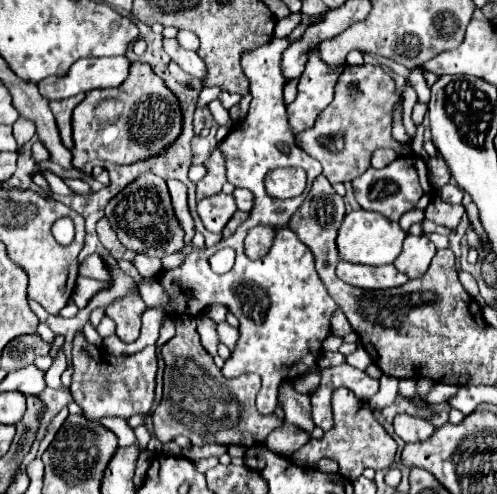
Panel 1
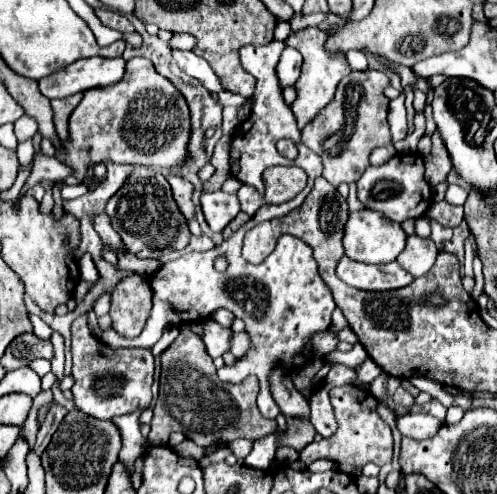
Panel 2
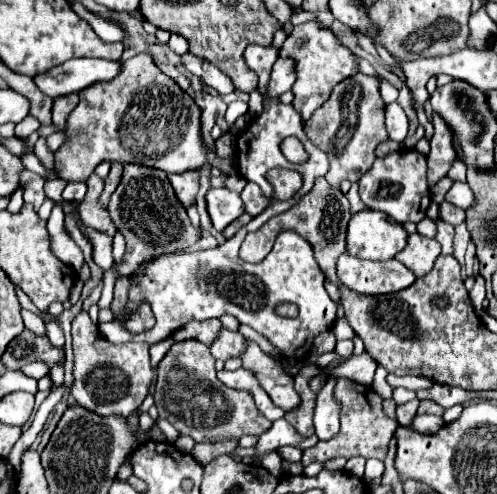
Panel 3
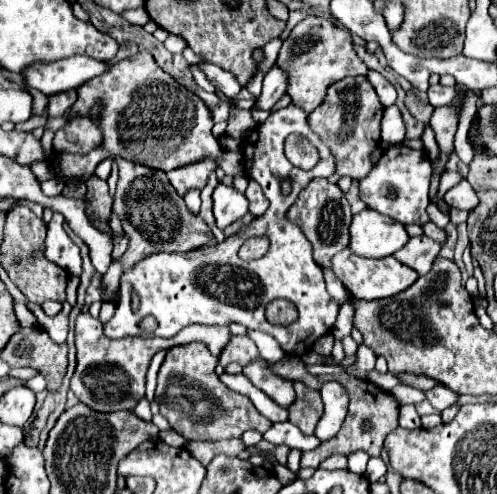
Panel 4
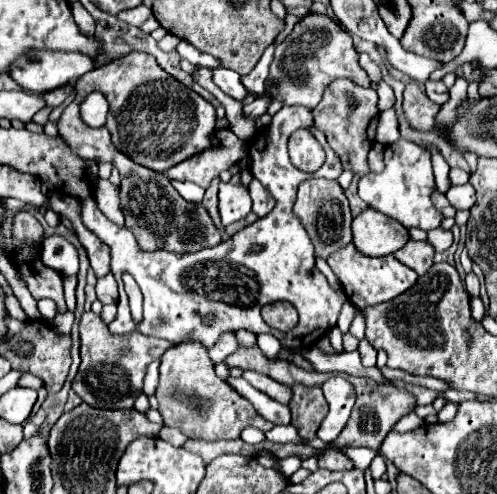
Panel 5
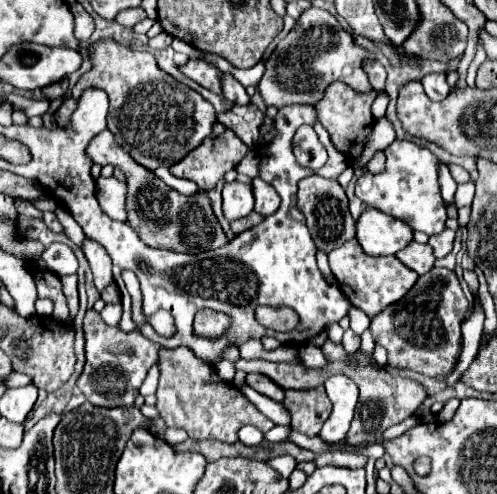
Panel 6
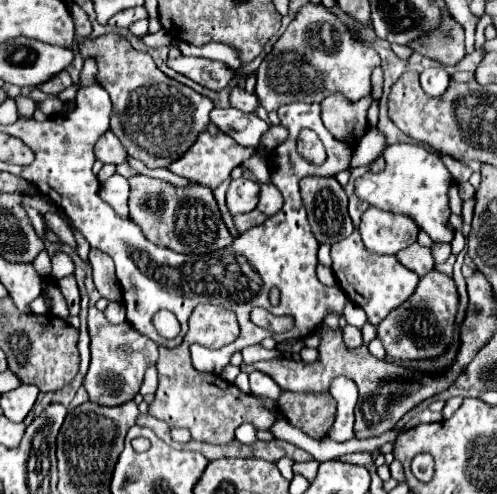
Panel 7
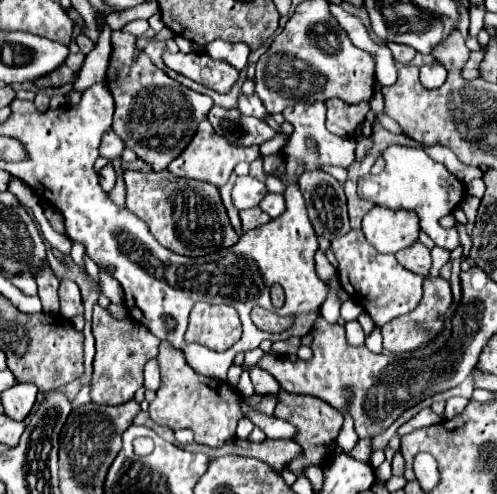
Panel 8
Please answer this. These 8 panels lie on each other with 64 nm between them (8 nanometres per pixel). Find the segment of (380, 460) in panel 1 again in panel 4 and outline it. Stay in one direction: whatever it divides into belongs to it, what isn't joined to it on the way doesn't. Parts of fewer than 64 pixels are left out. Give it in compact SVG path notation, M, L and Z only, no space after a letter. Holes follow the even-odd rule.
M336 378L336 382L340 382L346 388L348 398L350 398L346 422L342 424L342 428L336 434L336 438L330 438L326 442L322 442L318 448L314 448L310 452L302 452L300 461L302 468L306 468L306 466L318 468L318 464L322 460L326 460L328 456L334 456L334 454L350 456L352 452L358 452L358 450L364 450L370 456L380 456L386 436L390 432L394 432L394 428L398 426L398 404L392 400L392 396L388 392L384 392L378 386L374 386L372 382L358 380L358 378L348 378L348 380Z

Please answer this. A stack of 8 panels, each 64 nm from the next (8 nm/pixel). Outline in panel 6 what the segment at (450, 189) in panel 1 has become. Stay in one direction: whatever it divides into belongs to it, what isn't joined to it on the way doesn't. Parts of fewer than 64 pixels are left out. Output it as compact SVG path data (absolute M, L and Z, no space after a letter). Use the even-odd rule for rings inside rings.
M468 182L468 184L456 188L456 194L454 194L454 204L456 204L456 208L472 206L472 200L474 200L474 182Z

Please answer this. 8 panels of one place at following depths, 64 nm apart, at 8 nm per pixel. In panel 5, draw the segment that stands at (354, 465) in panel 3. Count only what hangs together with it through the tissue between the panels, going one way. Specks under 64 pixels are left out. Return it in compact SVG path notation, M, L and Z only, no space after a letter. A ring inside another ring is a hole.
M344 447L340 450L355 464L355 468L363 471L369 467L373 458L379 453L365 447Z

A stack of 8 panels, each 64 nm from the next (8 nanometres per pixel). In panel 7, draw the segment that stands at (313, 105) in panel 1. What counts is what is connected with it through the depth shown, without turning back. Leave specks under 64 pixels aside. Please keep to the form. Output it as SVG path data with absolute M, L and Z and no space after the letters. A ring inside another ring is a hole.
M306 4L278 38L272 52L262 60L256 72L256 96L268 112L292 102L322 102L332 92L342 92L350 100L360 100L370 94L370 72L378 64L378 52L354 40L332 12L322 4Z

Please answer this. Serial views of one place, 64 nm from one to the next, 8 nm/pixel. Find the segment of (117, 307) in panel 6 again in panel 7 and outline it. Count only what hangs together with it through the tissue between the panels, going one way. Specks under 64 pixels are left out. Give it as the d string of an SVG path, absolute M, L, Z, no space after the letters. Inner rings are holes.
M110 302L104 310L104 314L113 324L120 324L126 320L125 306L120 302Z

